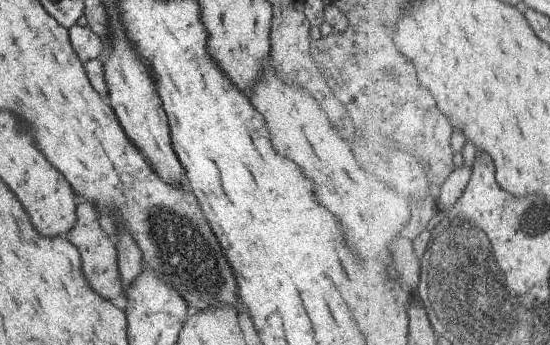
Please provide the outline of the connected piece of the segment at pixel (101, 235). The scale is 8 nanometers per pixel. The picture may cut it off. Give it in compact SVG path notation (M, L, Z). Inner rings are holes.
M87 201L77 203L75 213L77 213L77 221L65 233L65 237L69 243L73 243L77 247L77 251L81 255L81 271L83 271L87 283L93 287L93 291L97 291L103 299L113 299L123 292L118 263L116 262L115 244L113 241L109 241L107 233L101 229L101 225L97 221L99 215L97 215L95 205L91 205Z

